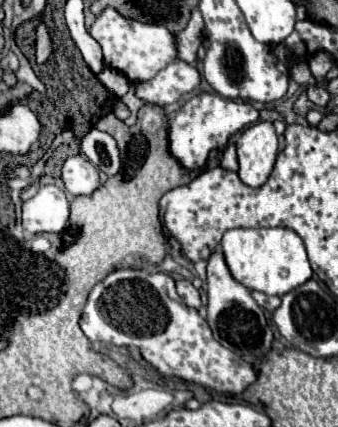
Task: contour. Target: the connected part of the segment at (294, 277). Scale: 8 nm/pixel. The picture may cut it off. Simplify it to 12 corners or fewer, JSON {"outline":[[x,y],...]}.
{"outline":[[233,228],[237,282],[283,296],[313,276],[291,228]]}

